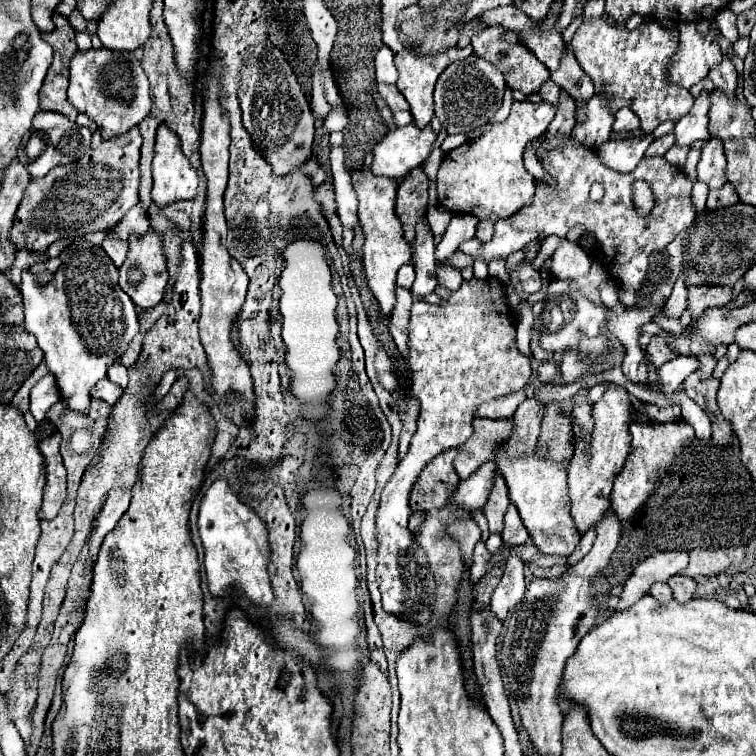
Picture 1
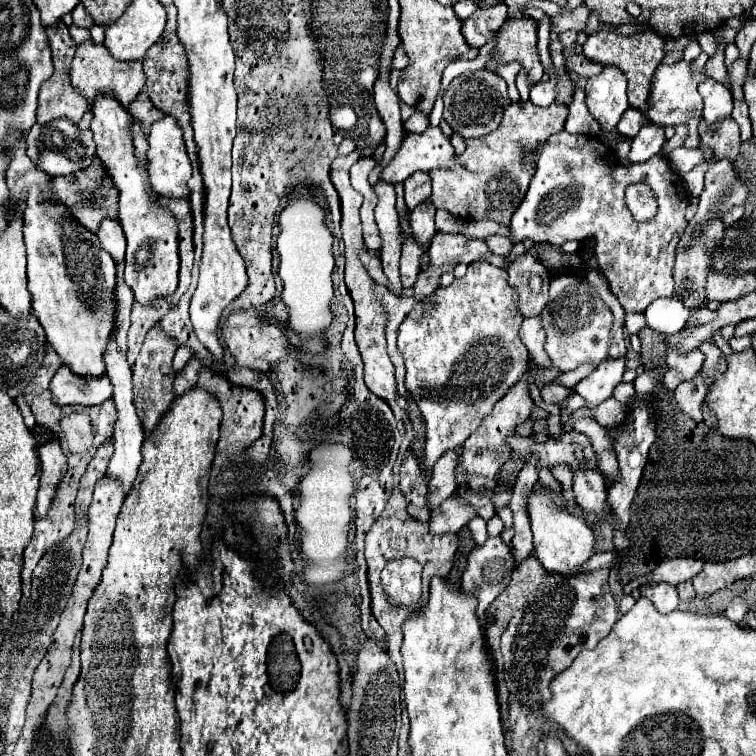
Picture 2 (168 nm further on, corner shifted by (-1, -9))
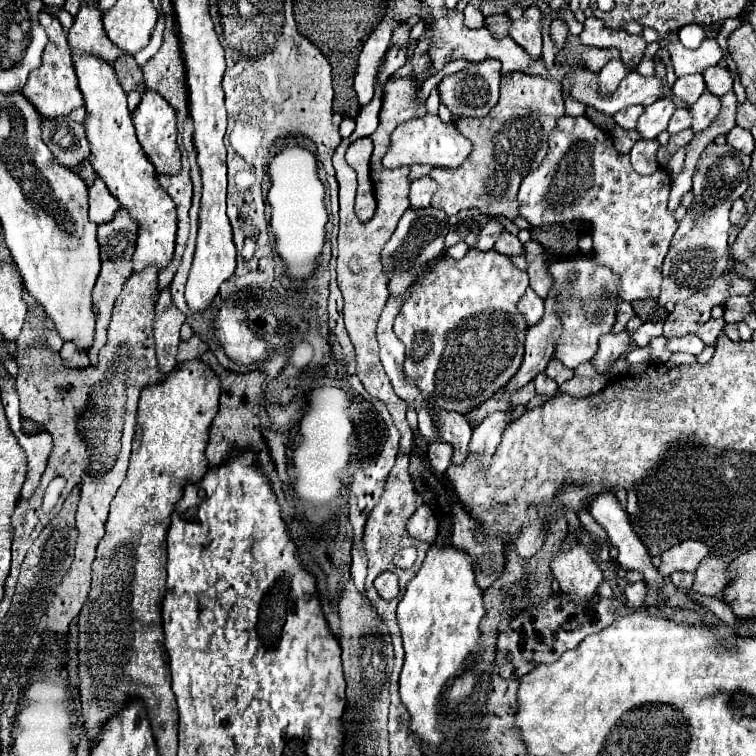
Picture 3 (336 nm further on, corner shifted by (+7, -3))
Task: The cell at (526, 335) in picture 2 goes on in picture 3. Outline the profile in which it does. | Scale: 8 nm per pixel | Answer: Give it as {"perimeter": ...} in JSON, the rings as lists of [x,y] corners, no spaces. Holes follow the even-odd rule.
{"perimeter":[[[530,287],[526,289],[526,293],[524,293],[524,297],[520,299],[518,307],[520,307],[520,311],[524,313],[524,317],[528,319],[528,325],[538,323],[538,321],[542,319],[542,315],[544,315],[544,299],[540,299]]]}

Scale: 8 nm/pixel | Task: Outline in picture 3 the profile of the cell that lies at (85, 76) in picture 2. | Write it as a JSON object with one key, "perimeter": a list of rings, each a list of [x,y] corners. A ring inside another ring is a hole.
{"perimeter":[[[82,1],[82,7],[74,17],[74,25],[68,33],[68,45],[74,51],[88,51],[100,55],[108,63],[114,63],[116,57],[124,55],[124,51],[110,43],[102,27],[102,11],[98,3],[88,5],[86,1]]]}

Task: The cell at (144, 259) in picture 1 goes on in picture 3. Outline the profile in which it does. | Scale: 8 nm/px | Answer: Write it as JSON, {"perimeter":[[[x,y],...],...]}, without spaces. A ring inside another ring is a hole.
{"perimeter":[[[72,51],[74,69],[78,77],[78,87],[84,95],[86,107],[86,135],[90,141],[90,163],[96,173],[104,179],[112,195],[120,201],[120,205],[138,221],[138,243],[132,257],[134,271],[142,271],[148,265],[156,265],[164,269],[172,261],[174,239],[176,239],[176,209],[174,201],[160,187],[154,165],[144,155],[132,125],[132,117],[126,105],[126,93],[114,73],[104,59],[92,53]]]}

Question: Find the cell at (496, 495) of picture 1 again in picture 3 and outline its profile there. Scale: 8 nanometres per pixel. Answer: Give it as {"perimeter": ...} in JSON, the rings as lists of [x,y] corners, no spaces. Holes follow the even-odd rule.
{"perimeter":[[[552,359],[550,363],[548,363],[548,367],[546,367],[546,371],[544,371],[548,377],[552,377],[558,385],[562,385],[564,381],[568,381],[568,379],[572,379],[572,369],[568,369],[568,367],[564,367],[558,359]]]}

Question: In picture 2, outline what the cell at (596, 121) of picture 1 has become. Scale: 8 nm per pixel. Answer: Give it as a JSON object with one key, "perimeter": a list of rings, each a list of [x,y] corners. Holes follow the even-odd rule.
{"perimeter":[[[606,67],[602,73],[588,79],[586,103],[602,131],[616,129],[622,113],[630,107],[626,99],[626,77],[618,69]]]}

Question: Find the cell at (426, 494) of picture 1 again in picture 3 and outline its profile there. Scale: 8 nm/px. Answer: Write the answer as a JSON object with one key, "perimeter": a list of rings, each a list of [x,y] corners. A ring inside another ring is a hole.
{"perimeter":[[[432,441],[428,447],[428,459],[438,473],[444,473],[450,467],[452,453],[454,453],[452,447],[448,447],[448,443],[442,441]]]}

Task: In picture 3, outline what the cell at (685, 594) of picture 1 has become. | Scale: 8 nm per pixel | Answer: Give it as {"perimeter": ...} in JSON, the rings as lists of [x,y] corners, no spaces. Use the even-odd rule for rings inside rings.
{"perimeter":[[[676,571],[676,573],[672,573],[672,575],[670,575],[670,579],[672,579],[672,583],[674,583],[678,589],[688,591],[688,589],[692,589],[692,583],[694,583],[694,573]]]}

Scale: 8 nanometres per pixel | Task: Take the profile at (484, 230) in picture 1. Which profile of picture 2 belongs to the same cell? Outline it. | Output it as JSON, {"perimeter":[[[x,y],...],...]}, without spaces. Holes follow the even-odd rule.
{"perimeter":[[[490,235],[486,237],[486,245],[492,253],[500,255],[500,257],[506,257],[512,249],[512,241],[508,241],[508,237],[502,237],[502,235]]]}

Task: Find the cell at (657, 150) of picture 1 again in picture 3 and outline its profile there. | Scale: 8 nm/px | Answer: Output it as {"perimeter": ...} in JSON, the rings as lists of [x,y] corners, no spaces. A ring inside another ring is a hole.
{"perimeter":[[[676,109],[670,125],[668,125],[668,133],[678,133],[682,129],[688,129],[692,125],[692,111],[690,109]]]}

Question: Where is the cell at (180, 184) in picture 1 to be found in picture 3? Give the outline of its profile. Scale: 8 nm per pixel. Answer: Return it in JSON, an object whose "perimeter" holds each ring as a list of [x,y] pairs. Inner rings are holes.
{"perimeter":[[[148,89],[142,95],[140,105],[134,109],[132,119],[138,141],[150,163],[156,167],[156,171],[162,175],[176,175],[176,171],[180,171],[180,149],[176,145],[176,113],[168,105],[168,101],[164,101],[156,91]]]}

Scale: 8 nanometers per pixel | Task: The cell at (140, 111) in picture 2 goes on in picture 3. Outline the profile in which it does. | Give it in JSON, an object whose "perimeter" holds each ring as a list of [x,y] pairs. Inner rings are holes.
{"perimeter":[[[122,55],[114,61],[114,69],[116,69],[116,75],[120,79],[120,85],[124,87],[126,93],[134,91],[138,87],[138,83],[142,81],[142,71],[140,67],[136,65],[134,57],[132,55]]]}

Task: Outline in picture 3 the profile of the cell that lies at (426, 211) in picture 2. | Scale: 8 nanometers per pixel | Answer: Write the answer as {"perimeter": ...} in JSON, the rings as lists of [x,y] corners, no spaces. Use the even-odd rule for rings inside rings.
{"perimeter":[[[430,175],[414,179],[412,187],[410,187],[410,205],[412,207],[428,207],[436,189],[438,189],[438,185]]]}

